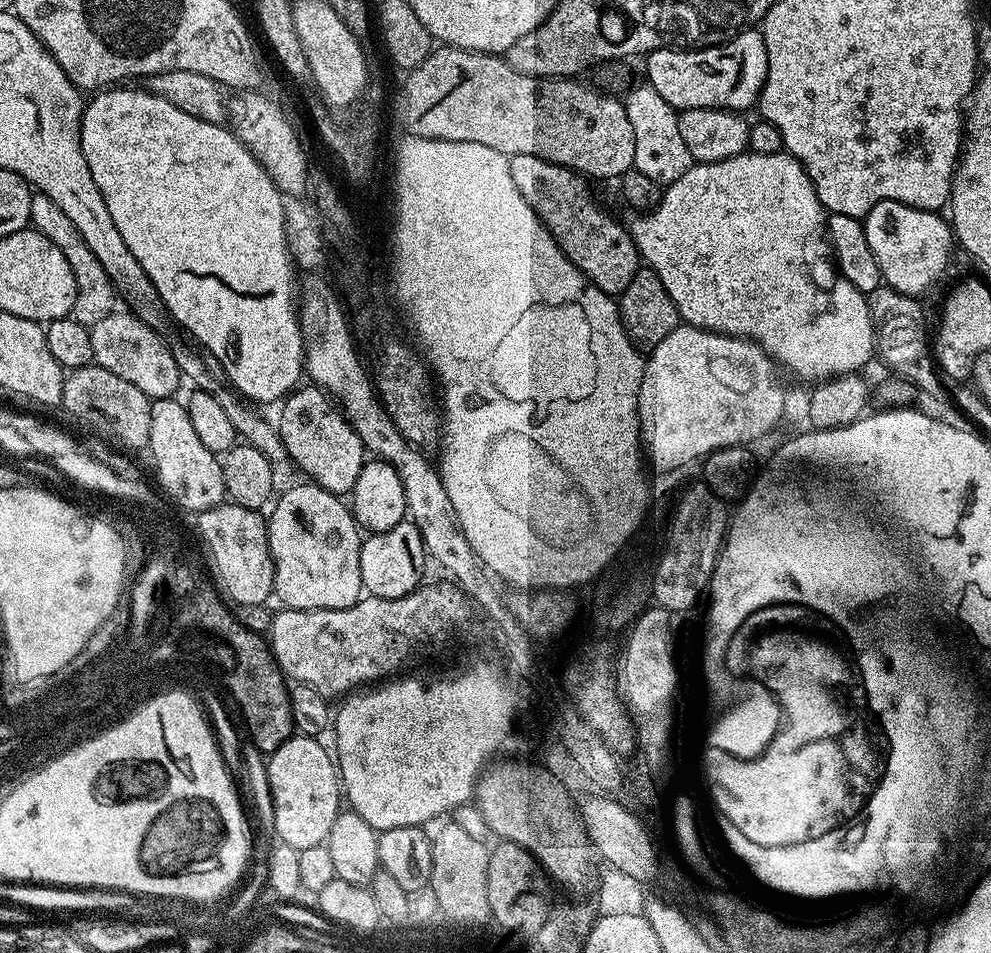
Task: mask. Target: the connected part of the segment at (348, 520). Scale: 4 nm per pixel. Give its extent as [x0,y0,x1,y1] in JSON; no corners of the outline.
[266,482,362,610]

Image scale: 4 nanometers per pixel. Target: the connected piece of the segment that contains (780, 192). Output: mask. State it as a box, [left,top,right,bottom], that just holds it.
[626,150,876,378]

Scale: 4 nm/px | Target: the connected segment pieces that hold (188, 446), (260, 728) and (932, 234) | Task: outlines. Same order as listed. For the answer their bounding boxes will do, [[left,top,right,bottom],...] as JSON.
[[147,399,226,514],[228,648,294,754],[862,200,954,297]]

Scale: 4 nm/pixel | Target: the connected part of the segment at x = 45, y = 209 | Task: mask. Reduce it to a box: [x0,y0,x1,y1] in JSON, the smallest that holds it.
[28,191,118,330]

